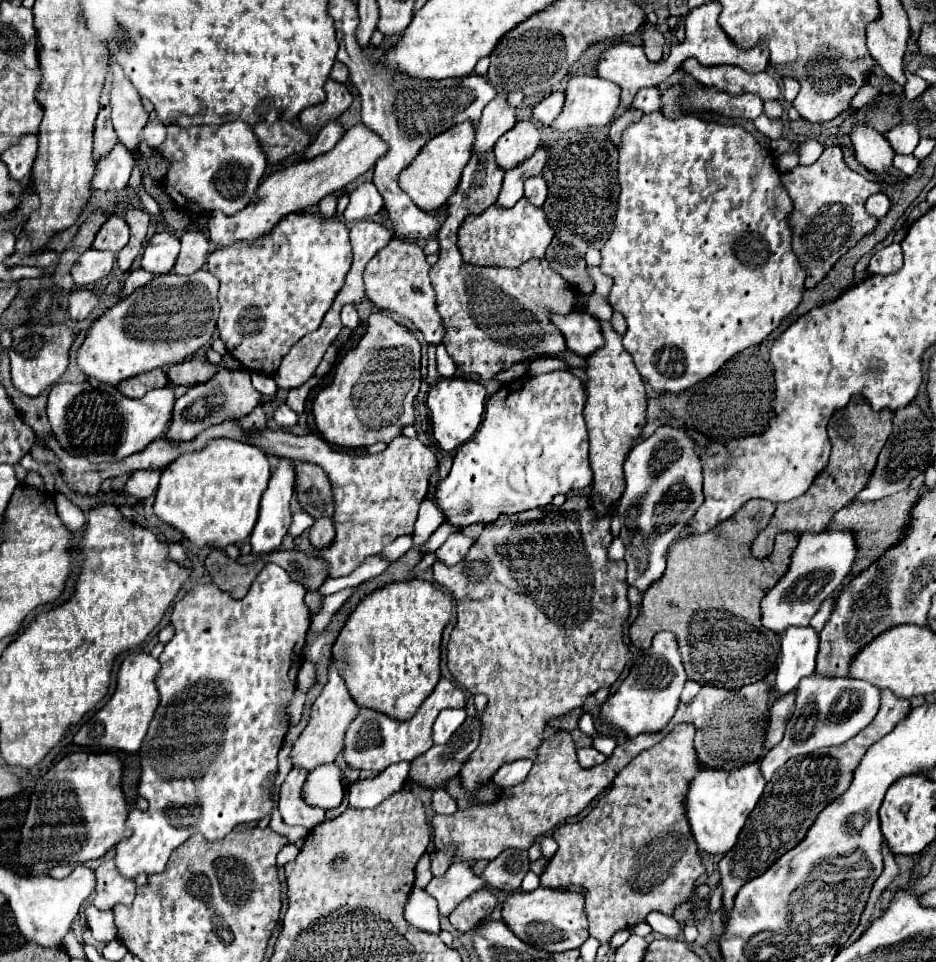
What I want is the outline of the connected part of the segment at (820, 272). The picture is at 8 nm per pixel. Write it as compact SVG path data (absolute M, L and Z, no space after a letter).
M838 144L826 146L812 166L798 164L780 178L794 204L788 218L792 228L792 250L806 270L806 288L814 288L840 256L844 256L864 234L874 230L878 220L866 214L864 200L870 194L880 192L880 186L850 170Z

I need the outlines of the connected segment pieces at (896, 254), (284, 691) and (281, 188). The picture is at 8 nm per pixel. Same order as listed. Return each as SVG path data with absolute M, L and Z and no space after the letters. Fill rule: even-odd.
M890 244L872 256L868 274L892 274L900 266L902 266L902 248L900 244Z
M266 564L262 568L262 572L256 576L248 594L242 600L232 598L228 592L220 590L216 584L198 584L182 600L178 600L174 604L174 610L172 610L172 616L170 616L170 624L174 626L174 638L164 646L164 652L158 658L160 672L156 674L156 688L160 692L160 704L156 708L156 714L154 714L154 718L148 726L148 732L142 740L142 746L138 750L140 768L142 768L140 782L138 782L138 796L148 800L148 810L132 810L126 818L126 828L132 834L118 842L116 858L114 858L116 868L118 868L122 878L134 880L138 874L150 876L150 874L164 872L164 866L166 866L172 850L178 848L184 840L188 840L188 836L196 834L198 830L200 830L200 834L204 834L204 838L208 842L218 842L228 832L232 832L234 826L244 824L244 822L252 822L252 820L258 820L258 818L264 818L266 814L270 814L270 810L272 810L272 784L274 784L274 776L278 772L276 754L282 748L282 740L284 740L284 734L288 730L286 704L290 702L290 698L296 690L296 674L298 674L298 668L304 660L304 654L302 654L304 638L306 638L306 632L310 628L310 612L308 612L308 606L304 604L304 594L306 594L306 588L302 584L294 582L286 574L286 570L282 570L276 564ZM268 778L272 778L270 788L264 786Z
M356 124L350 130L346 130L344 140L332 148L332 152L320 154L312 160L300 160L284 170L278 170L270 174L256 190L256 196L252 202L240 210L234 216L224 216L222 212L210 212L208 216L208 238L216 244L216 248L228 246L236 240L256 240L272 230L280 218L292 212L302 212L310 208L312 204L318 204L324 196L348 186L352 180L374 168L376 160L382 158L388 152L388 144L380 140L380 136L370 130L366 124Z

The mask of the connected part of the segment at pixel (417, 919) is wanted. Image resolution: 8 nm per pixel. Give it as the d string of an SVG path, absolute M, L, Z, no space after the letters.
M414 888L410 892L410 898L404 908L404 918L410 926L428 932L428 934L438 934L440 932L440 916L436 908L436 900L428 896L422 888Z

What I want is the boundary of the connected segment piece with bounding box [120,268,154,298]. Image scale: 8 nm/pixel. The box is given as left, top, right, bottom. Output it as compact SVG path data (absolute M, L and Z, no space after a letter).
M142 268L132 270L132 272L128 274L128 280L124 282L124 290L122 290L120 298L124 298L124 296L128 296L132 290L136 290L136 288L140 288L140 286L148 284L152 278L154 278L154 274L152 274L152 272L146 272L146 270L142 270Z

